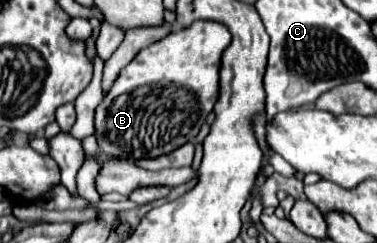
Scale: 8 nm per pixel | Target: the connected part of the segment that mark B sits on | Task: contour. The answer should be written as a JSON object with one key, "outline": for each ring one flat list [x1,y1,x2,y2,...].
{"outline":[[195,21,193,27,177,29,137,53,95,109,99,151,111,157,141,159,171,153,193,141,217,101,221,53,229,43,231,33,225,25]]}

